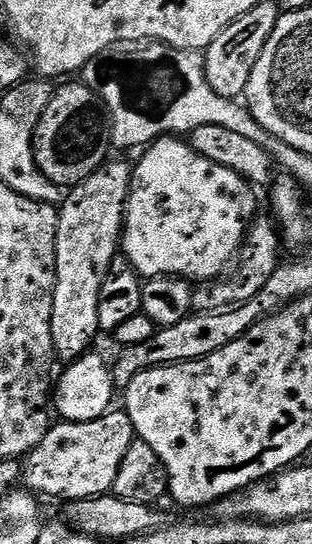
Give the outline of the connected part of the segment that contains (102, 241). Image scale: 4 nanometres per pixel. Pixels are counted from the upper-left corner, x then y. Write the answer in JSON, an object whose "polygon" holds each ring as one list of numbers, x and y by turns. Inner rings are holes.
{"polygon":[[108,159,99,166,93,175,89,175,80,185,70,186,62,205,58,206,59,222,55,240,55,290,53,291,53,347,60,362,70,363,92,348,95,336,100,336,97,319,97,303,101,299,101,283,107,274,109,263,121,249,123,236,123,210,131,190,132,162]]}

